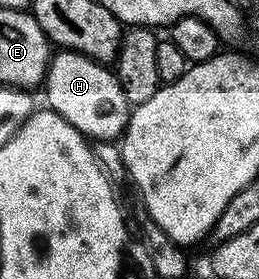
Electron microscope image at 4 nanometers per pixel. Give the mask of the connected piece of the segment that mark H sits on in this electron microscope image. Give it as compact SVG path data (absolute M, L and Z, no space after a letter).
M58 50L49 60L43 92L48 110L59 113L76 131L90 140L117 141L129 124L131 104L119 85L116 74L108 66L96 63L76 51Z

